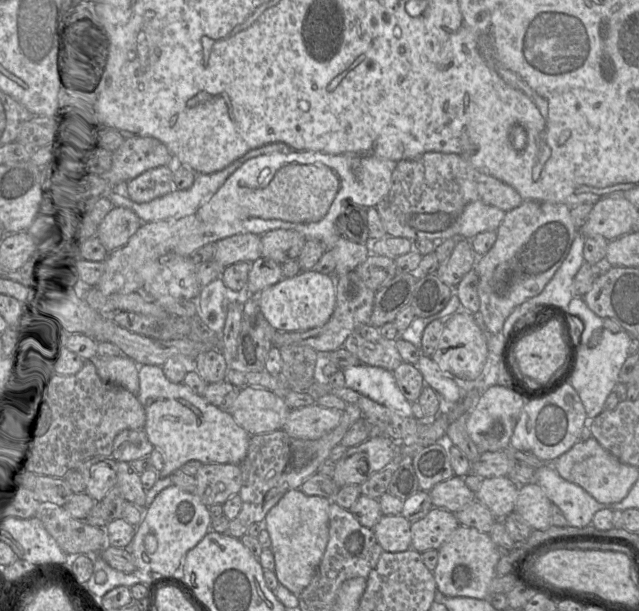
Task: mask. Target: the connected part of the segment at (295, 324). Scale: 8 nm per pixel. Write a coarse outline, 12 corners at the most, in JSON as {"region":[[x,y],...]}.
{"region":[[311,269],[258,294],[275,331],[328,322],[335,276]]}

